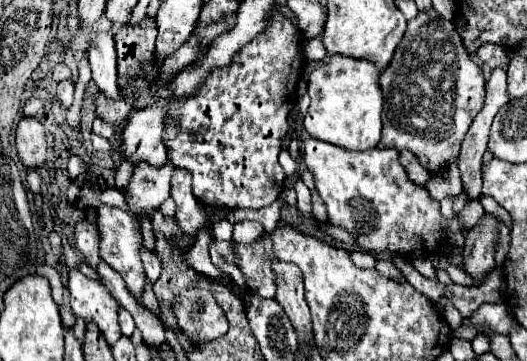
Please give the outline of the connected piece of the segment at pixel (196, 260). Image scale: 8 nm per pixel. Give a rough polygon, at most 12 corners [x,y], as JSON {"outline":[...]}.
{"outline":[[205,231],[185,257],[193,269],[213,277],[219,269],[211,263]]}

